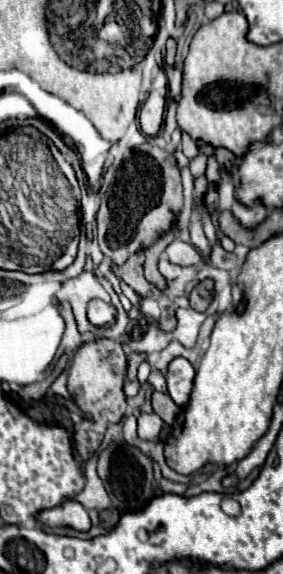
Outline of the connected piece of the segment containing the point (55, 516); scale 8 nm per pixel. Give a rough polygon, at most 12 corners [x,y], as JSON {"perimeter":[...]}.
{"perimeter":[[77,500],[39,510],[37,522],[89,530],[87,510]]}

